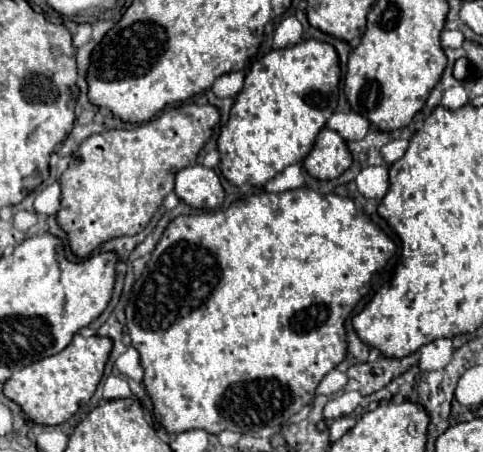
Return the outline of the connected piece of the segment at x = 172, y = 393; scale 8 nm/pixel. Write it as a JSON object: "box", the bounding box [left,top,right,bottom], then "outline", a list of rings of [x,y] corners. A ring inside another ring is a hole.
{"box":[125,187,395,435],"outline":[[[309,187],[283,191],[283,193],[257,193],[233,201],[227,209],[217,213],[199,215],[179,215],[175,217],[157,247],[151,251],[151,259],[145,265],[141,279],[135,281],[131,297],[125,305],[127,333],[131,337],[131,347],[139,351],[141,365],[145,369],[143,387],[153,401],[153,415],[167,433],[177,435],[189,429],[203,429],[207,433],[221,433],[225,429],[237,433],[255,433],[265,425],[285,425],[291,415],[299,413],[315,399],[315,387],[319,381],[335,369],[347,355],[345,341],[345,319],[357,305],[357,301],[371,289],[373,271],[381,271],[385,263],[395,255],[395,243],[363,213],[357,211],[349,197],[339,197],[335,193],[321,195]]]}

